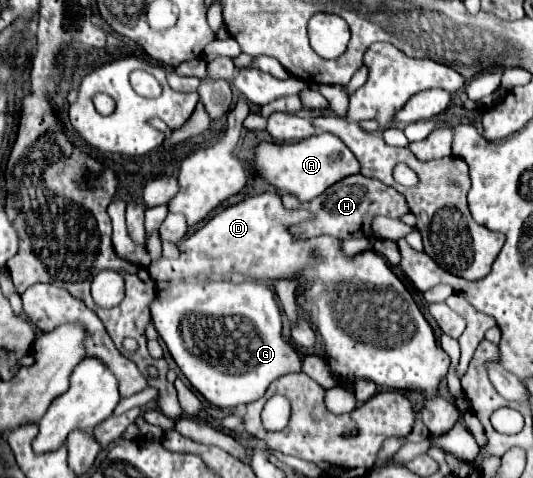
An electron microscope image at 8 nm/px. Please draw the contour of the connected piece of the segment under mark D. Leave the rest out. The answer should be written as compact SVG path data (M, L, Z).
M276 192L250 196L218 212L178 244L186 258L176 260L176 274L172 276L176 276L176 280L196 276L220 278L238 272L264 282L296 278L296 304L310 314L312 326L316 326L324 338L322 356L330 364L336 380L346 384L368 378L388 388L420 390L428 396L420 416L430 438L446 434L460 418L460 410L452 402L436 398L438 384L448 374L450 356L436 344L430 324L406 286L374 250L346 256L342 242L334 236L296 242L288 232L284 214L286 210Z

